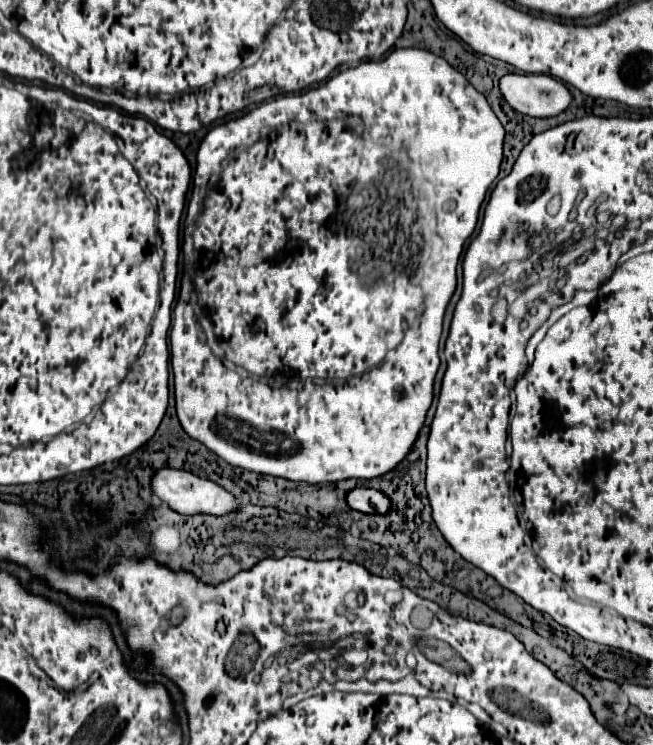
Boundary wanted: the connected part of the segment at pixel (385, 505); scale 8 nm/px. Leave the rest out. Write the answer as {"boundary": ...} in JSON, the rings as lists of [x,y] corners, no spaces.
{"boundary":[[[356,488],[348,492],[350,508],[364,512],[364,514],[388,514],[390,512],[390,498],[372,488]]]}

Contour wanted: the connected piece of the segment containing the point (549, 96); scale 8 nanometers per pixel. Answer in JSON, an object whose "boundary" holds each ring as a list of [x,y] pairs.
{"boundary":[[[506,74],[500,92],[516,112],[534,118],[558,116],[572,102],[570,90],[546,74]]]}

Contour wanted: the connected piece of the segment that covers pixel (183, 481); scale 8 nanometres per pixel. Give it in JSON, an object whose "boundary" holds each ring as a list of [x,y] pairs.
{"boundary":[[[172,468],[158,470],[156,476],[152,478],[152,490],[162,502],[168,502],[174,512],[186,514],[186,516],[194,516],[194,514],[226,516],[226,514],[238,512],[238,506],[240,506],[240,502],[230,492],[226,492],[222,486],[218,486],[212,480],[198,478],[196,474],[190,474],[186,470],[172,470]]]}

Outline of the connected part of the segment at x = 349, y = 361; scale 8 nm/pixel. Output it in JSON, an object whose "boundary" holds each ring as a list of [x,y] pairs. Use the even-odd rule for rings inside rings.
{"boundary":[[[396,48],[384,60],[362,62],[354,68],[346,68],[334,74],[328,82],[320,86],[308,88],[306,92],[300,92],[300,94],[278,96],[278,100],[264,102],[258,108],[246,112],[244,116],[228,120],[212,128],[204,136],[196,152],[194,186],[192,186],[192,196],[188,200],[188,210],[186,210],[186,220],[184,220],[186,232],[194,230],[192,232],[194,248],[202,252],[208,262],[200,262],[196,276],[194,276],[192,262],[190,266],[188,264],[184,266],[184,276],[180,284],[180,300],[172,312],[172,328],[170,328],[170,364],[172,364],[172,374],[174,374],[176,412],[178,412],[184,432],[190,438],[202,442],[208,450],[212,450],[214,454],[218,454],[232,466],[258,472],[258,474],[294,480],[294,482],[322,484],[322,482],[340,482],[348,478],[370,480],[370,478],[380,478],[386,472],[392,472],[394,468],[398,468],[398,464],[414,448],[414,442],[426,420],[426,412],[434,398],[434,376],[440,366],[439,343],[445,311],[457,286],[458,260],[464,250],[466,238],[476,228],[480,204],[484,202],[488,188],[492,186],[492,182],[496,180],[500,172],[502,144],[504,144],[504,126],[492,112],[486,98],[444,58],[438,58],[436,54],[422,48]],[[366,138],[374,142],[376,148],[382,148],[380,160],[374,166],[374,172],[368,176],[368,188],[372,190],[362,188],[362,170],[352,170],[352,158],[356,150],[360,148],[360,140],[366,140]],[[206,192],[210,194],[208,196],[210,202],[202,200],[206,198]],[[418,222],[423,222],[421,230]],[[406,254],[410,254],[410,258],[420,263],[415,268],[414,275],[408,275],[405,280],[397,280],[395,278],[396,264],[398,264],[398,272],[402,272],[408,258]],[[192,286],[197,296],[192,296],[192,302],[190,299],[189,302],[194,310],[188,304]],[[197,307],[203,307],[210,312],[214,334],[222,342],[226,360],[234,362],[236,366],[242,366],[250,374],[256,374],[258,380],[248,380],[248,384],[242,384],[242,378],[234,370],[226,370],[224,364],[212,354],[212,350],[206,344],[206,336],[194,318],[194,312],[198,312]],[[266,380],[274,380],[280,388],[270,388]]]}

